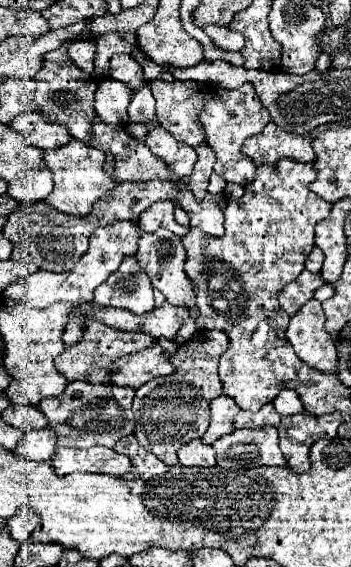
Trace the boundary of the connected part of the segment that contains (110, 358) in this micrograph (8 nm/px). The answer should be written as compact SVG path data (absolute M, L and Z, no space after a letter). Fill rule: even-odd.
M89 322L83 330L83 340L73 346L67 348L59 354L59 358L55 358L55 366L59 372L63 372L63 376L69 382L81 380L81 382L91 382L91 384L111 384L111 374L115 370L115 362L119 358L128 354L133 354L149 348L155 344L155 338L151 338L149 334L143 332L123 332L123 330L115 330L109 326L103 326L101 322Z

